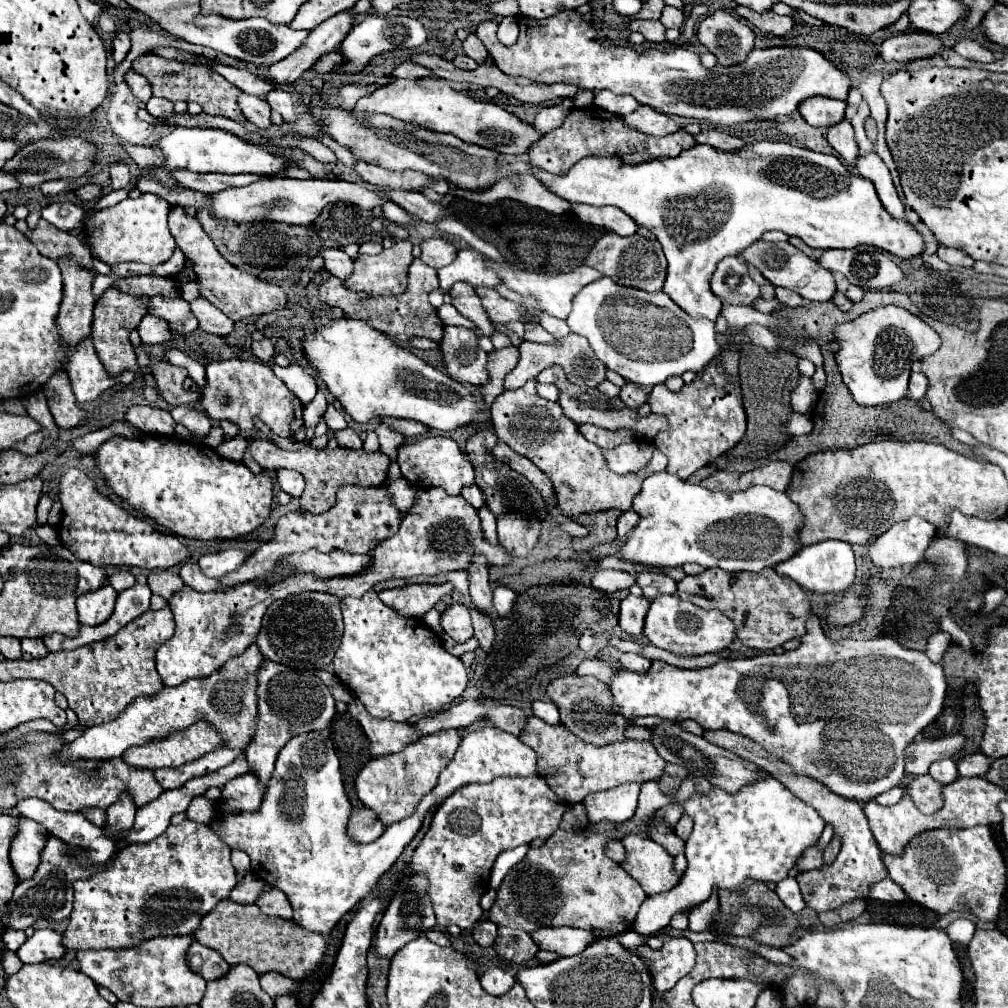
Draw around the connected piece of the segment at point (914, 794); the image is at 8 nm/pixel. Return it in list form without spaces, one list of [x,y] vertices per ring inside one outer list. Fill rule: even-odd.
[[[930,774],[914,776],[906,786],[906,792],[922,814],[934,814],[938,808],[942,808],[942,784]]]

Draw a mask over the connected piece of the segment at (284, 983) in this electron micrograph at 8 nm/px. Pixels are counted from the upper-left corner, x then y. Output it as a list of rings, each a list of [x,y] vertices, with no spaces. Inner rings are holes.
[[[266,972],[260,976],[260,986],[266,994],[270,994],[272,998],[288,994],[294,990],[294,982],[288,980],[286,976],[280,976],[278,972]]]

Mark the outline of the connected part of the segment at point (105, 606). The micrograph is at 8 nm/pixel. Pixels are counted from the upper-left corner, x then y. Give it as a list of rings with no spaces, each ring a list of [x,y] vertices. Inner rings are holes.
[[[110,584],[102,586],[96,592],[88,592],[88,594],[80,596],[76,600],[80,624],[98,626],[98,624],[106,622],[114,610],[114,602],[116,602],[116,590]]]

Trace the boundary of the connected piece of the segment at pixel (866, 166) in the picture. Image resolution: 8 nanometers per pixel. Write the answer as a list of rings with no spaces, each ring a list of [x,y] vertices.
[[[866,152],[856,158],[856,170],[860,176],[868,178],[874,182],[876,192],[884,204],[884,208],[894,216],[894,218],[904,218],[904,204],[898,198],[898,192],[892,184],[892,176],[888,166],[882,162],[882,158],[876,152]]]

